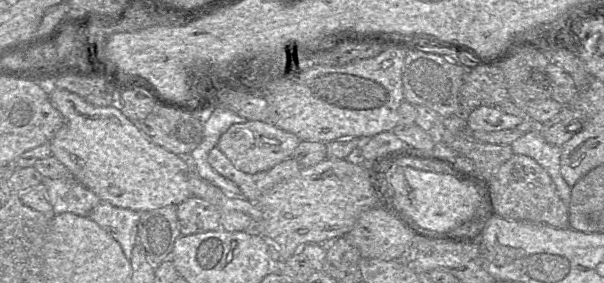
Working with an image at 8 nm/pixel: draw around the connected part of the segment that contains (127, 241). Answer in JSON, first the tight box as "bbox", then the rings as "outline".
{"bbox":[88,201,140,260],"outline":[[[101,201],[91,210],[88,218],[107,231],[121,245],[126,258],[130,260],[137,244],[140,213]]]}

